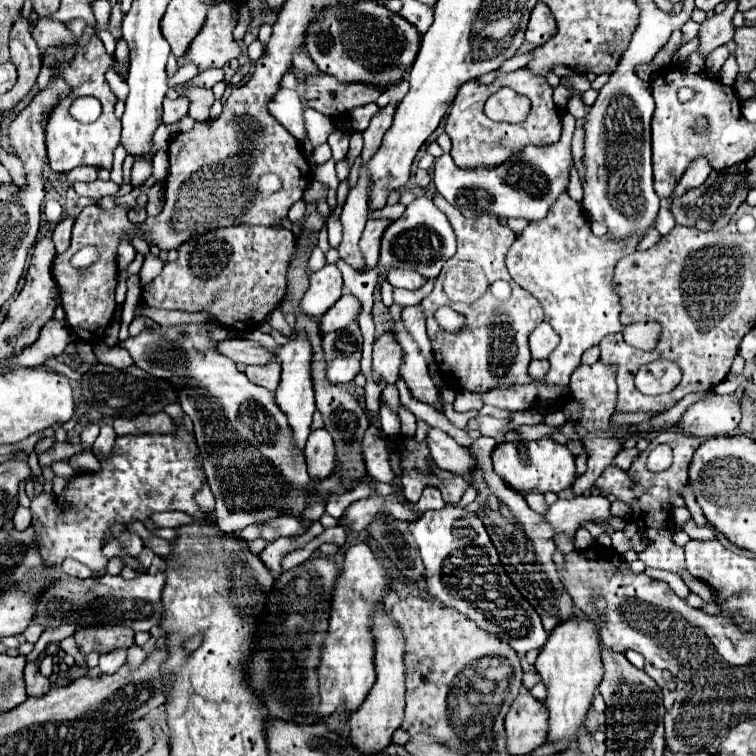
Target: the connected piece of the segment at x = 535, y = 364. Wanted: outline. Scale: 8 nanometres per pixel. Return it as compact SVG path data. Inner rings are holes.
M543 359L543 361L531 361L531 365L529 365L529 375L533 379L543 379L547 375L547 371L549 371L549 361L547 359Z

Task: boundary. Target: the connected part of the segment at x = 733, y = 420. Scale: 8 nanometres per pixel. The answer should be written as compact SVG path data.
M715 395L713 399L689 405L689 409L679 419L679 427L683 433L693 437L717 437L717 435L731 435L737 429L739 419L741 419L741 407L737 401L733 401L733 395Z

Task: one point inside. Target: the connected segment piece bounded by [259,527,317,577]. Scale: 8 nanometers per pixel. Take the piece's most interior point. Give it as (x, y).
(273, 554)

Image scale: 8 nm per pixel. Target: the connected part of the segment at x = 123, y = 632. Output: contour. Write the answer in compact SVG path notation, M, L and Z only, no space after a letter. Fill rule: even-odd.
M83 627L77 629L75 641L81 653L111 653L117 649L129 649L135 645L135 631L129 627Z

